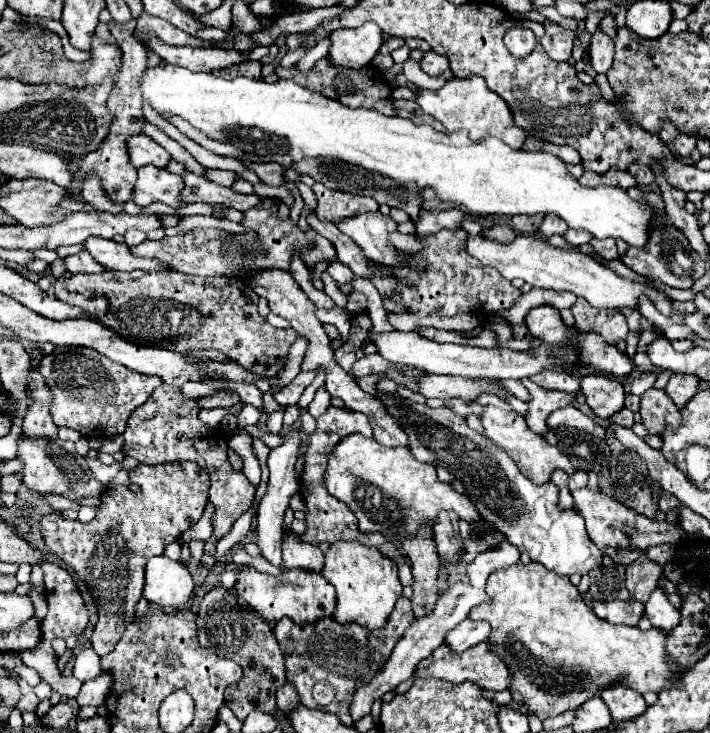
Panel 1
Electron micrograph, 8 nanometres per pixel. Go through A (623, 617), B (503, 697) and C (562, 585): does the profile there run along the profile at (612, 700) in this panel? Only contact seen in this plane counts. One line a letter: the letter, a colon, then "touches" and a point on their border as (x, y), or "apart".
A: apart
B: apart
C: touches (627, 686)

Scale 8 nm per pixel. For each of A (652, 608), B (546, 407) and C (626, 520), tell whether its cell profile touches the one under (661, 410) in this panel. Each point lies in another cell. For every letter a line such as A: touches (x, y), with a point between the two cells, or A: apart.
A: apart
B: apart
C: apart

